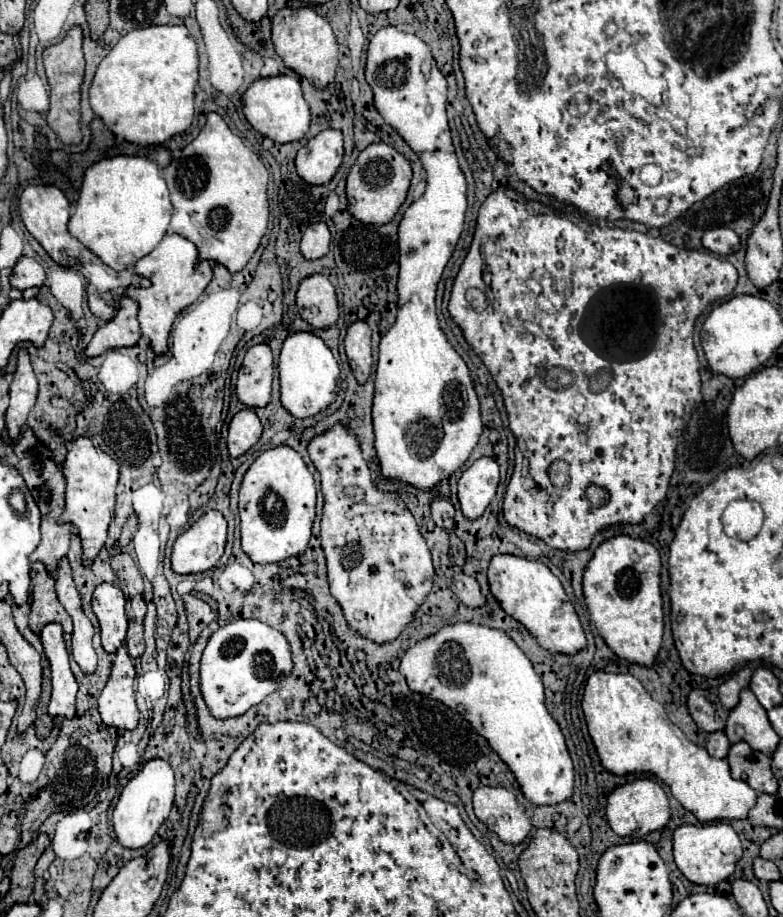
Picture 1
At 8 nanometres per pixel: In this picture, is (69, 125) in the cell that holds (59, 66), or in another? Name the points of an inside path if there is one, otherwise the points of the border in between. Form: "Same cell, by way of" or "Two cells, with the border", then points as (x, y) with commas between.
Same cell, by way of (66, 118)

